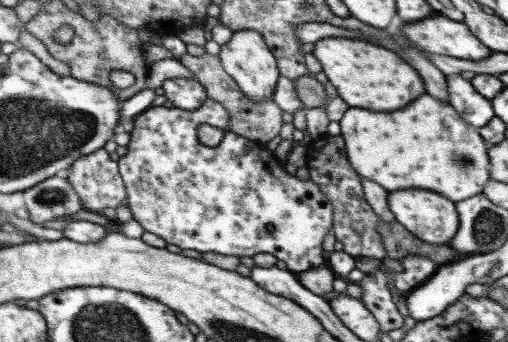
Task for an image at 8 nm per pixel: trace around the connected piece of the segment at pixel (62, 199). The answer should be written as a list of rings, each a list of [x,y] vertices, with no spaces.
[[[59,174],[38,182],[22,193],[33,224],[42,225],[47,220],[63,219],[81,208],[77,193],[66,178],[59,178]]]

